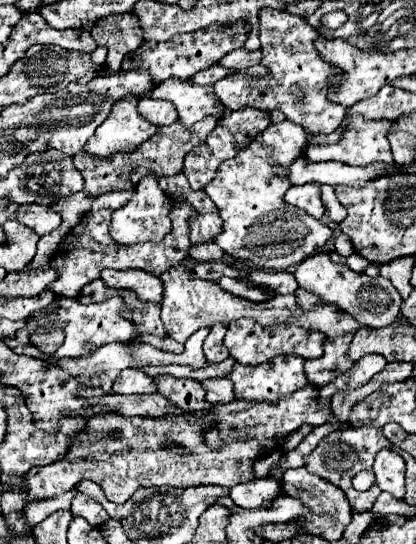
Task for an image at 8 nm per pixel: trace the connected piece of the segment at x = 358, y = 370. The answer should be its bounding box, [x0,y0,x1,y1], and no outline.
[320,354,385,401]

